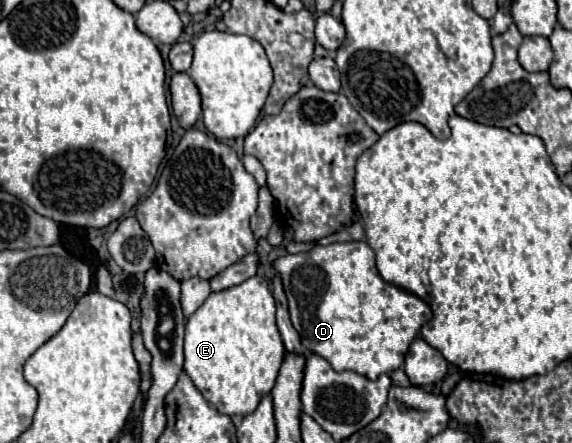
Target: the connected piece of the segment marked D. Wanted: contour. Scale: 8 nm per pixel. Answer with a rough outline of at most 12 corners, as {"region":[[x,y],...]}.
{"region":[[365,241],[279,257],[303,347],[371,381],[433,317]]}

